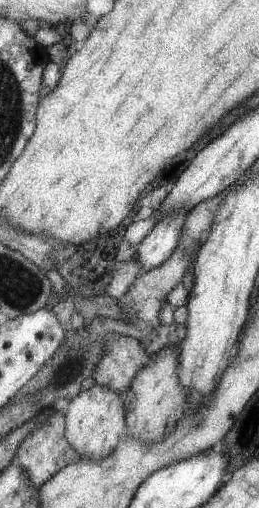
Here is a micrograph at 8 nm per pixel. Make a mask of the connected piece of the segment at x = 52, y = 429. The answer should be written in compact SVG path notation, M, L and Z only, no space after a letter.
M56 412L37 429L18 450L20 465L28 470L36 487L42 487L51 477L82 456L66 437L66 414Z

